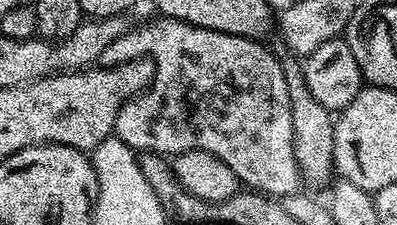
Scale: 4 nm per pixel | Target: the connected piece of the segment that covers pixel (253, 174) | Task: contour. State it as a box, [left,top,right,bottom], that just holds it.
[99,16,302,195]

